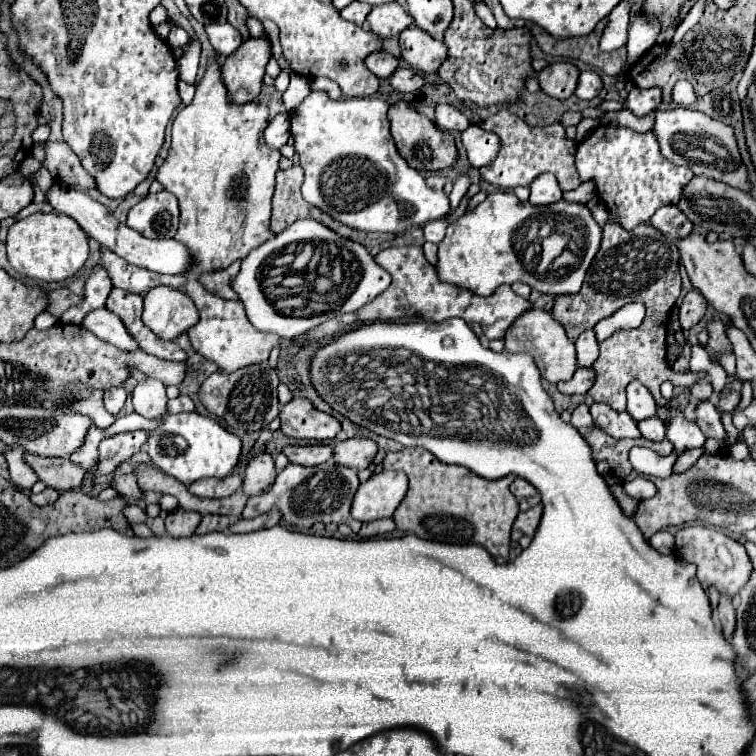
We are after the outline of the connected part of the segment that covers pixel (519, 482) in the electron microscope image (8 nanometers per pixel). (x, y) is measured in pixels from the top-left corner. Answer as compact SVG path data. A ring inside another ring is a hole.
M517 477L517 479L511 483L511 493L513 493L517 499L523 499L523 497L537 495L537 489L535 489L533 485L529 485L525 479Z

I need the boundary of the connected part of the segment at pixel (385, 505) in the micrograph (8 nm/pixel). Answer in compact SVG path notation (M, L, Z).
M381 471L359 485L351 515L363 523L391 517L407 493L409 481L401 471Z

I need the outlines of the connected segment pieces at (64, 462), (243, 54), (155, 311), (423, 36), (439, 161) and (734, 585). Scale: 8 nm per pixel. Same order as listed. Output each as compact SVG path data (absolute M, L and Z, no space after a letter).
M25 453L25 461L31 465L31 469L39 475L39 479L47 487L53 487L57 491L77 489L85 477L85 469L79 465L73 465L69 459L37 457L31 453Z
M265 33L259 39L251 37L249 41L243 41L241 47L225 59L221 67L223 81L237 103L249 103L261 91L265 67L273 55L271 47L269 35Z
M157 287L145 295L143 323L163 341L173 341L199 321L195 303L177 289Z
M411 25L399 35L403 59L419 73L433 73L447 59L447 45Z
M397 101L389 107L389 123L391 135L395 139L399 155L417 171L439 171L457 161L457 149L453 135L447 131L439 131L429 117L417 117L419 113L407 101Z
M703 525L685 527L675 533L675 549L677 549L679 557L697 565L697 579L701 581L701 585L705 589L709 585L715 585L721 593L729 593L731 597L735 597L735 593L741 589L741 585L745 585L745 581L749 581L749 573L753 567L751 567L745 547L741 543L737 543L735 539L727 537L723 531L703 527Z

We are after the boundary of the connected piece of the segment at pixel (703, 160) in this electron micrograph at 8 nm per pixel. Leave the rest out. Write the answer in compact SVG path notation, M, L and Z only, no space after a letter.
M675 107L675 109L659 109L655 117L655 135L661 145L661 153L675 165L689 167L695 175L703 175L721 183L727 183L741 191L751 191L751 183L747 177L747 167L743 165L737 139L731 125L725 125L717 119L711 119L705 113Z

